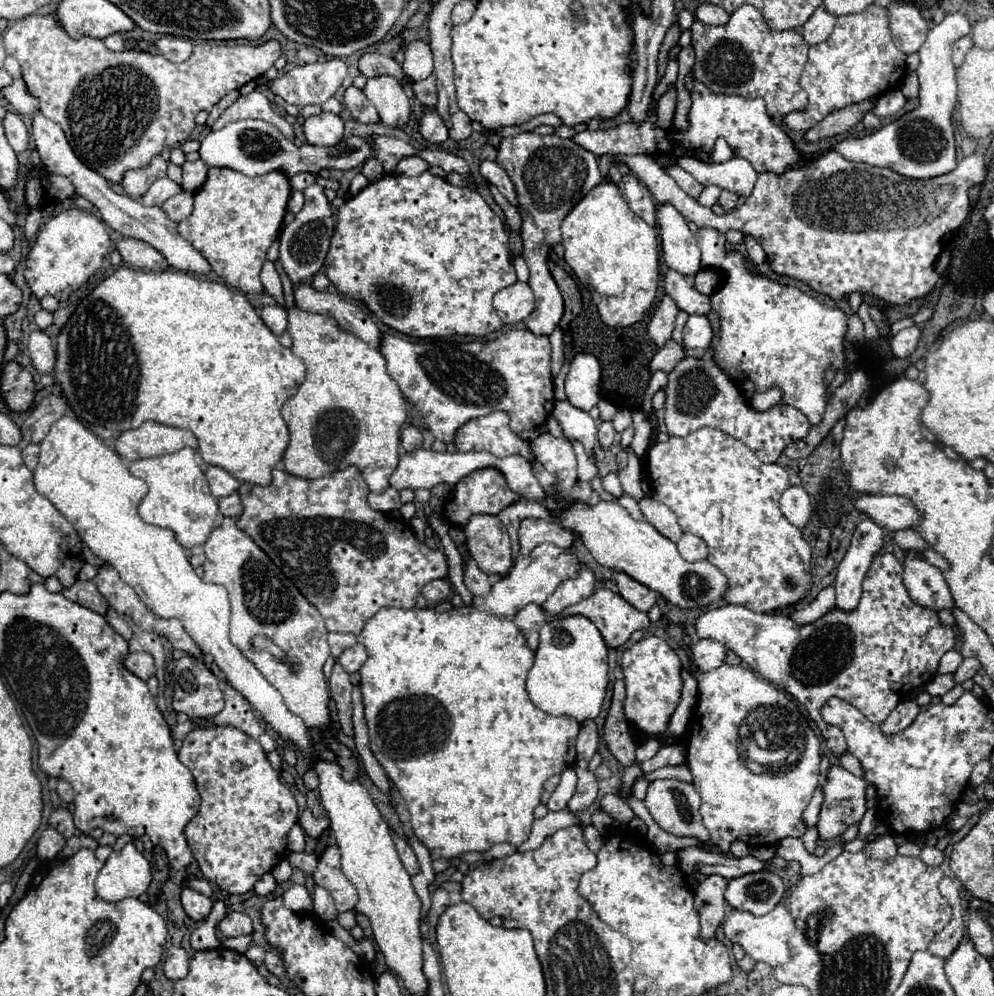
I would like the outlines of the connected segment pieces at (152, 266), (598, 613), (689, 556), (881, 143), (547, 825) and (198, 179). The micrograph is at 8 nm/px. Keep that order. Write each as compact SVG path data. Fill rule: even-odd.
M122 238L116 242L116 250L120 252L122 260L132 266L132 268L142 268L142 270L164 270L168 268L166 258L152 248L150 244L136 240L136 238Z
M608 588L594 590L592 596L584 598L574 606L568 606L558 618L570 614L580 614L592 620L592 624L596 624L608 648L622 646L624 642L628 642L634 630L644 630L650 626L646 612L636 610L620 594Z
M684 534L676 546L678 546L680 556L688 562L700 562L708 556L708 548L706 548L704 540L700 540L698 536L692 536L692 534Z
M948 14L940 24L930 28L926 42L920 48L920 66L916 70L920 78L918 106L894 122L864 138L846 138L836 142L830 150L840 152L846 160L864 162L870 166L890 168L908 178L934 178L948 174L956 166L956 148L952 132L952 110L956 106L956 80L952 64L952 44L970 34L972 22L964 14Z
M564 808L564 810L560 810L560 812L548 812L544 818L534 820L530 838L528 838L524 844L520 844L518 850L520 850L520 852L536 850L536 848L542 846L542 842L544 842L546 836L550 836L550 834L562 830L562 828L568 828L568 826L582 826L580 818L578 818L572 810Z
M202 160L186 162L182 166L182 172L184 172L182 188L186 192L196 192L196 190L200 190L200 184L204 184L204 180L208 178L208 164L204 164Z

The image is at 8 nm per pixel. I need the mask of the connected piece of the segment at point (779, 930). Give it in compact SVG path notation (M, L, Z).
M778 904L772 912L768 912L764 916L754 916L750 912L732 910L728 914L726 922L722 924L722 928L724 928L726 940L730 940L732 944L740 944L744 948L744 952L748 956L752 956L756 962L766 962L770 966L778 966L778 964L784 964L790 960L786 940L794 932L794 920L784 904Z

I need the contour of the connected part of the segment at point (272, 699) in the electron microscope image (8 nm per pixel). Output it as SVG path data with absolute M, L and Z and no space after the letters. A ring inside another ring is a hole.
M67 414L62 416L52 424L44 444L40 444L40 460L34 470L36 492L48 498L64 514L94 556L114 566L120 578L134 588L154 614L160 618L178 618L200 650L214 658L228 682L244 694L244 698L284 740L294 742L304 754L310 754L312 744L302 718L286 710L282 694L270 686L268 680L228 640L230 600L226 588L200 580L190 566L184 548L174 540L174 534L166 528L144 524L138 516L136 508L146 496L148 486L144 480L130 474L128 468L134 460L116 454L116 440L120 434L122 432L102 438L94 426L82 424Z

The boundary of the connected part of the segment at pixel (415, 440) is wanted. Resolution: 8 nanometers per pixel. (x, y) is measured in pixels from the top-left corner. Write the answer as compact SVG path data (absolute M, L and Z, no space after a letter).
M414 426L404 428L402 430L402 448L406 452L410 452L410 450L416 450L420 446L422 446L422 434L418 432L418 428L414 428Z

